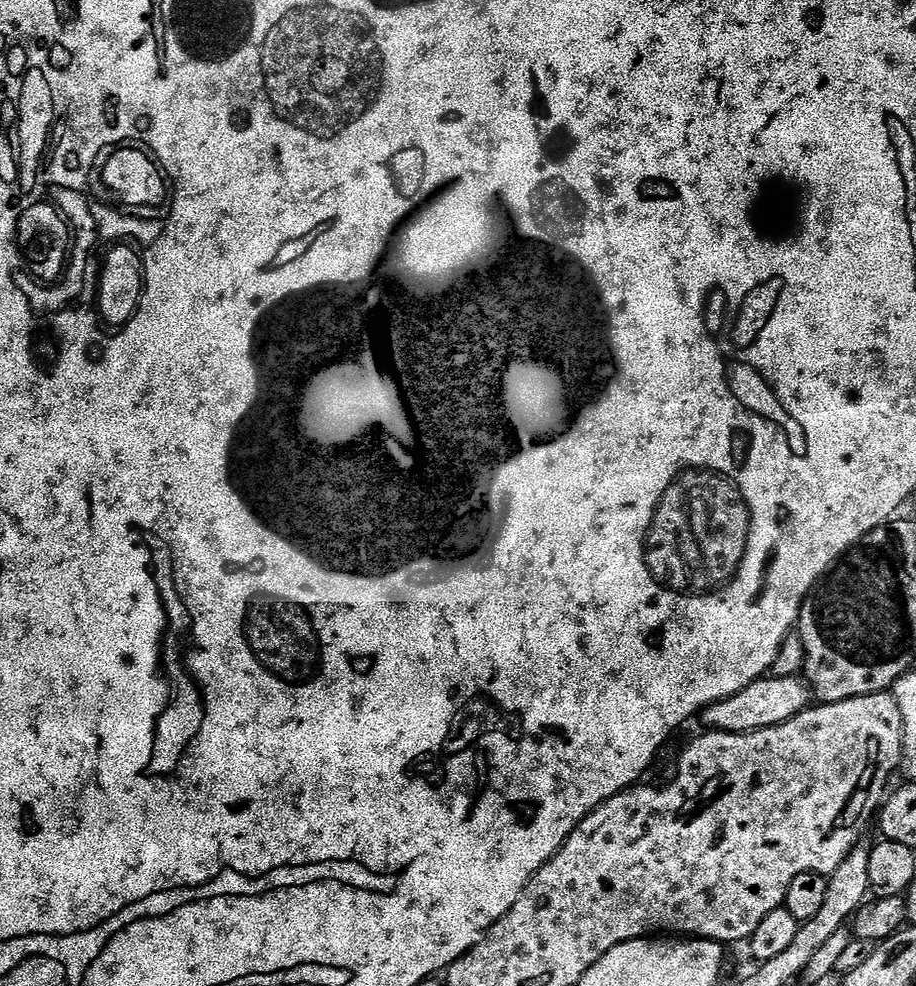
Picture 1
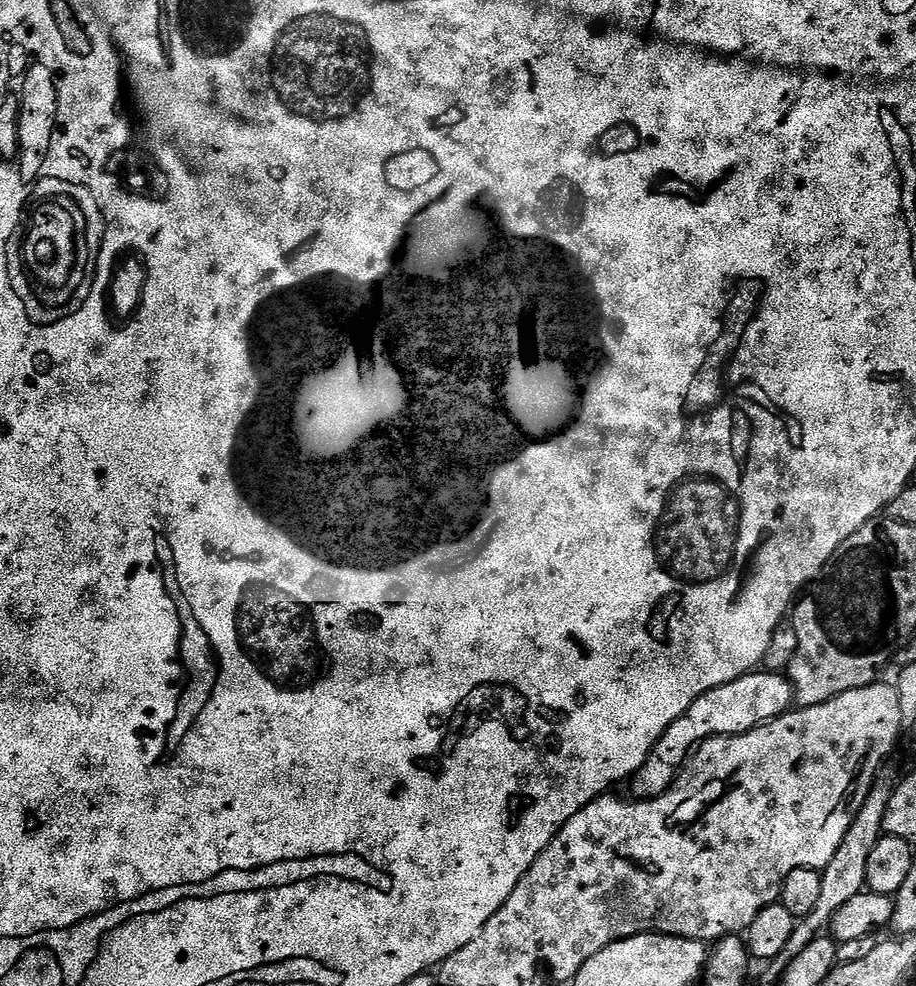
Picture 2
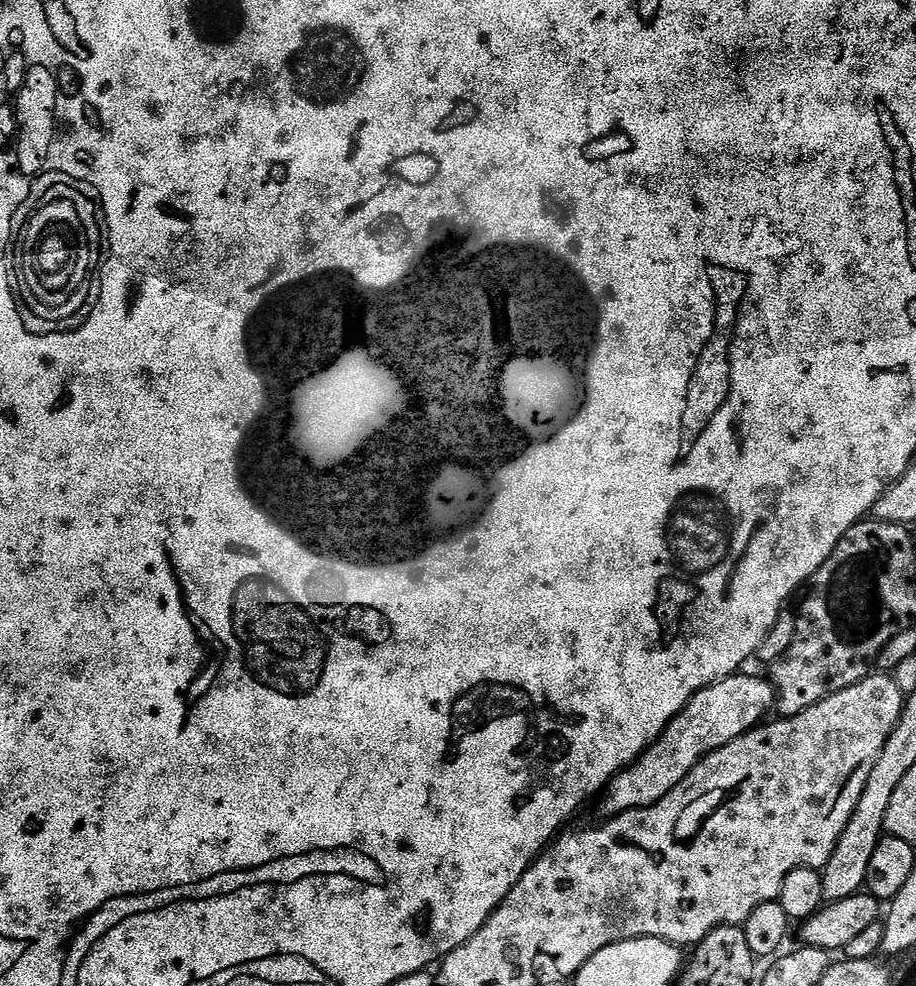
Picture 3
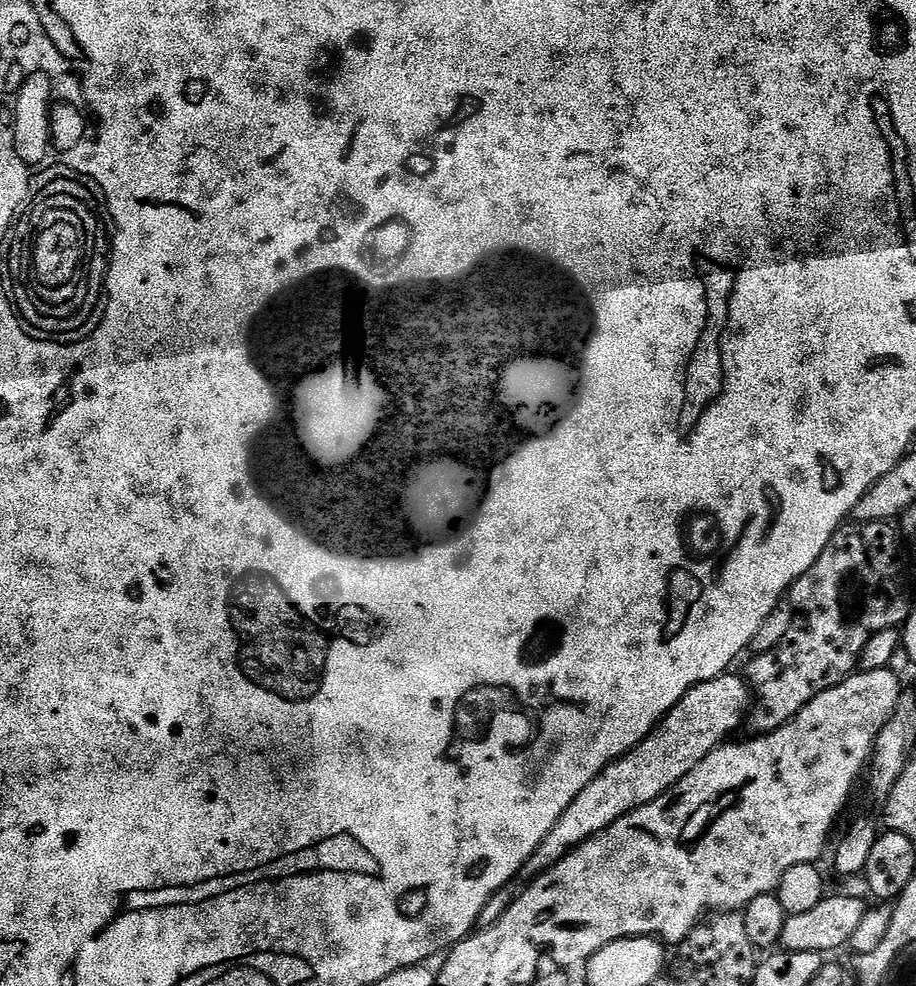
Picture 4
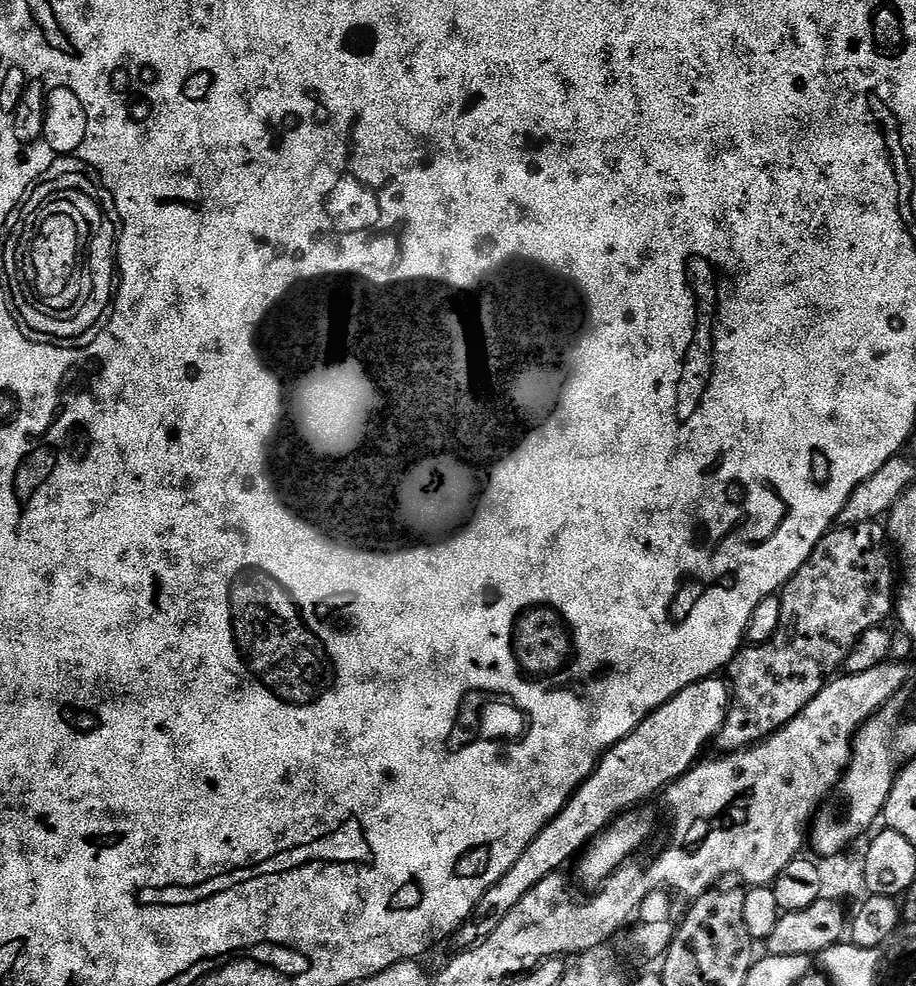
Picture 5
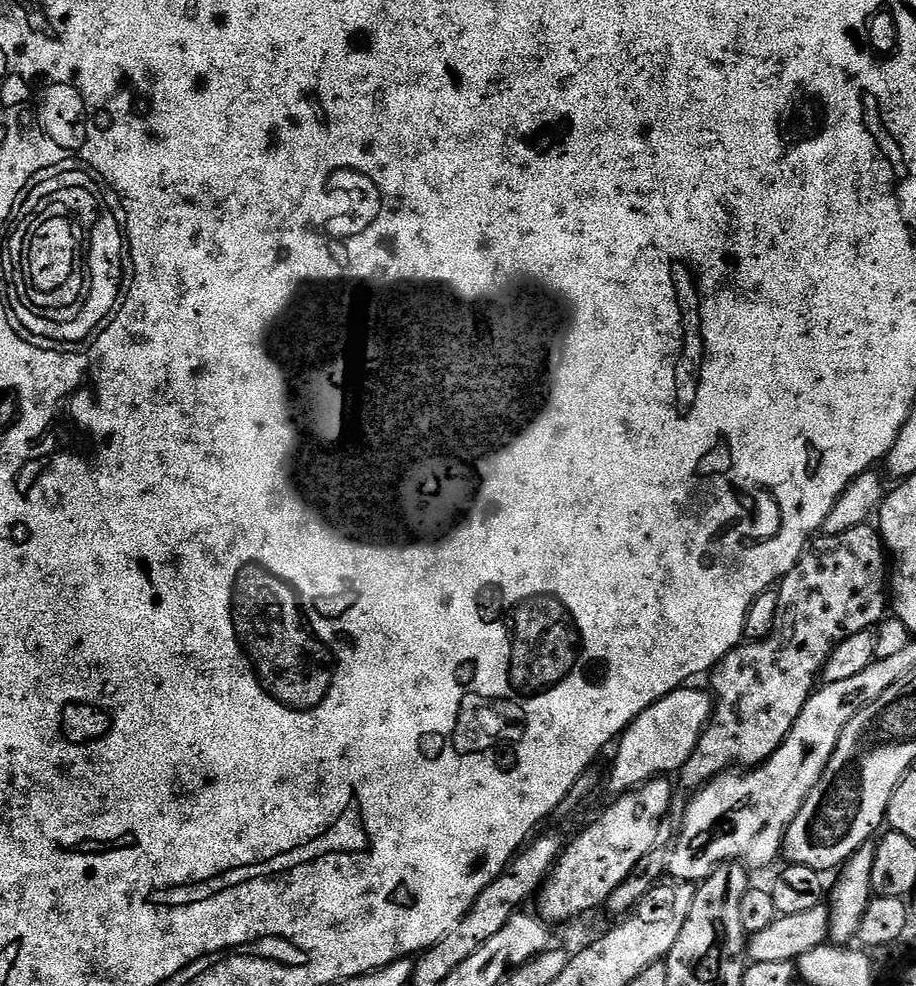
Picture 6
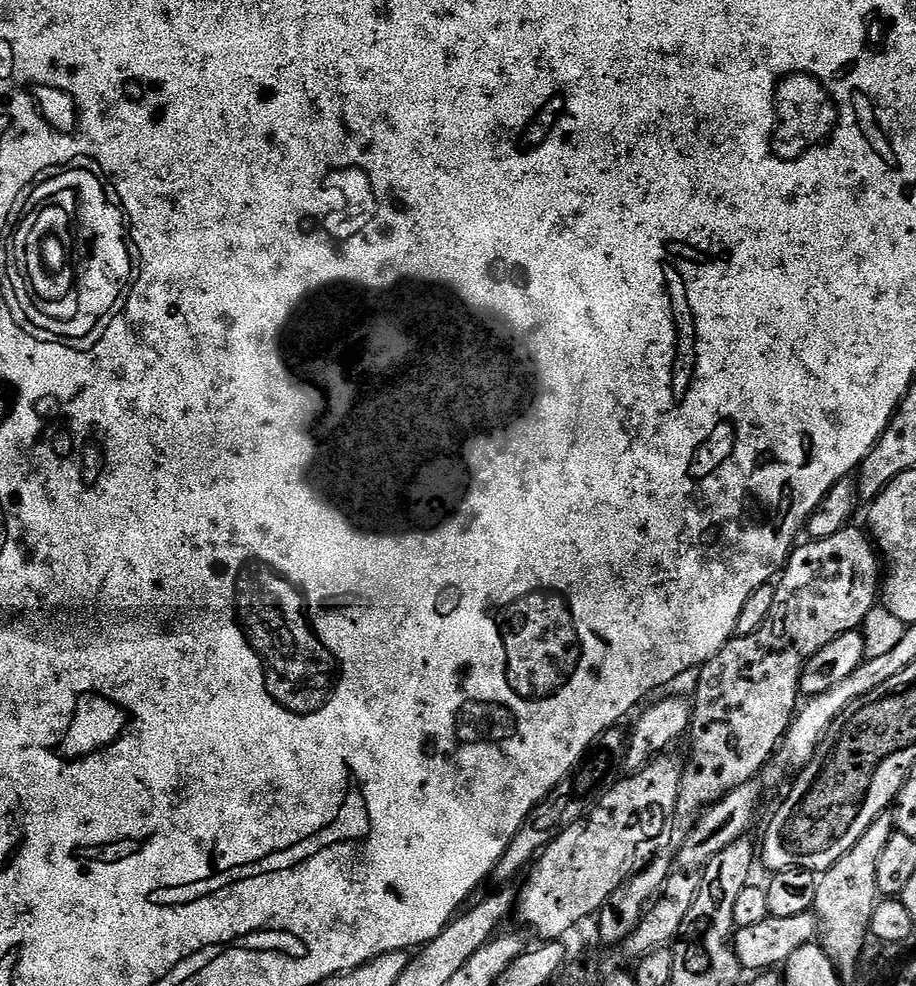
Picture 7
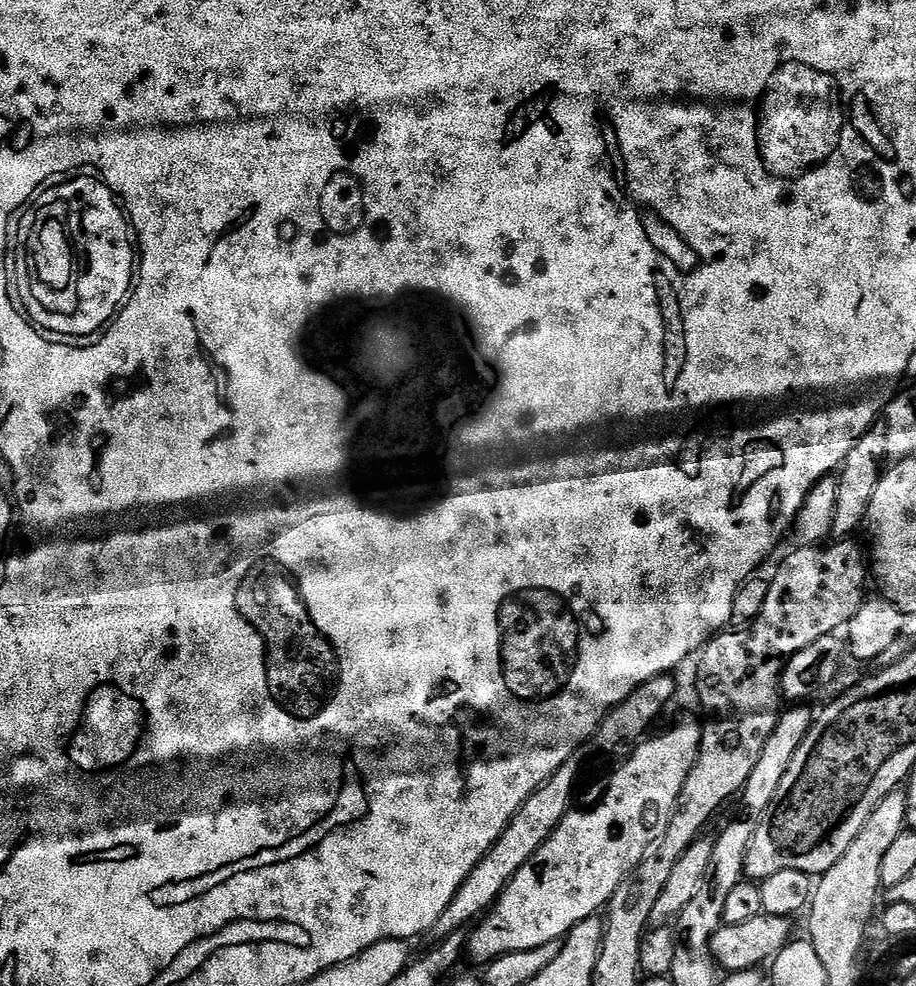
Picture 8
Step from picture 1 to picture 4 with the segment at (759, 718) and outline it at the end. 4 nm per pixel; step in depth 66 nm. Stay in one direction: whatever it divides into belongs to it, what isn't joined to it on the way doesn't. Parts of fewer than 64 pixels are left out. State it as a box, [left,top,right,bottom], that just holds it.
[523,675,754,878]

